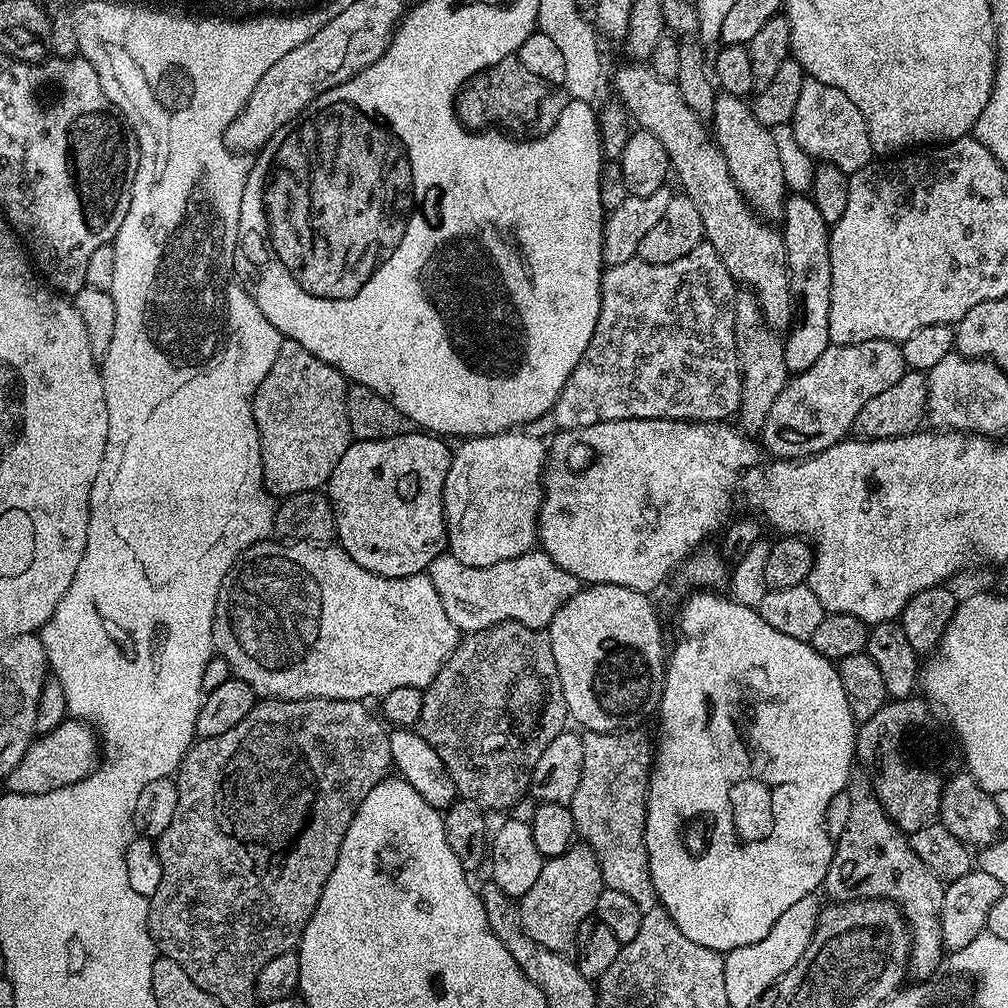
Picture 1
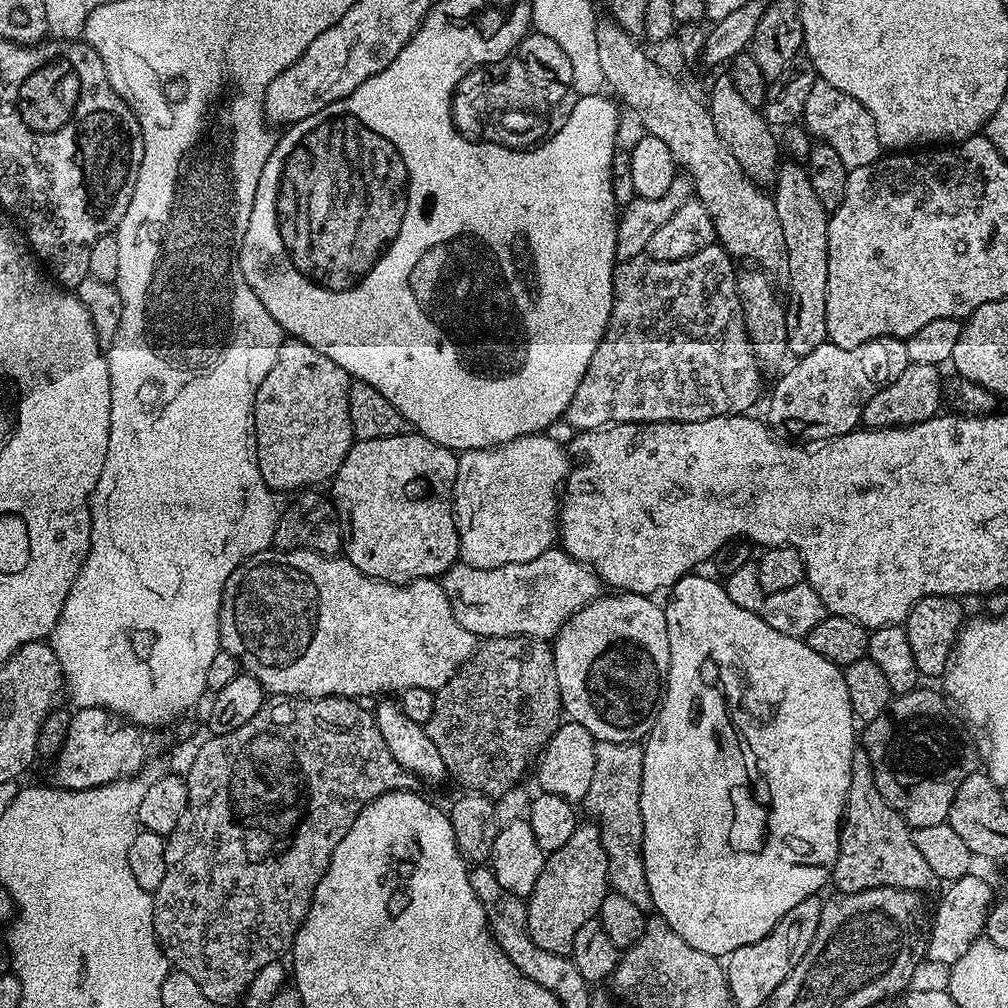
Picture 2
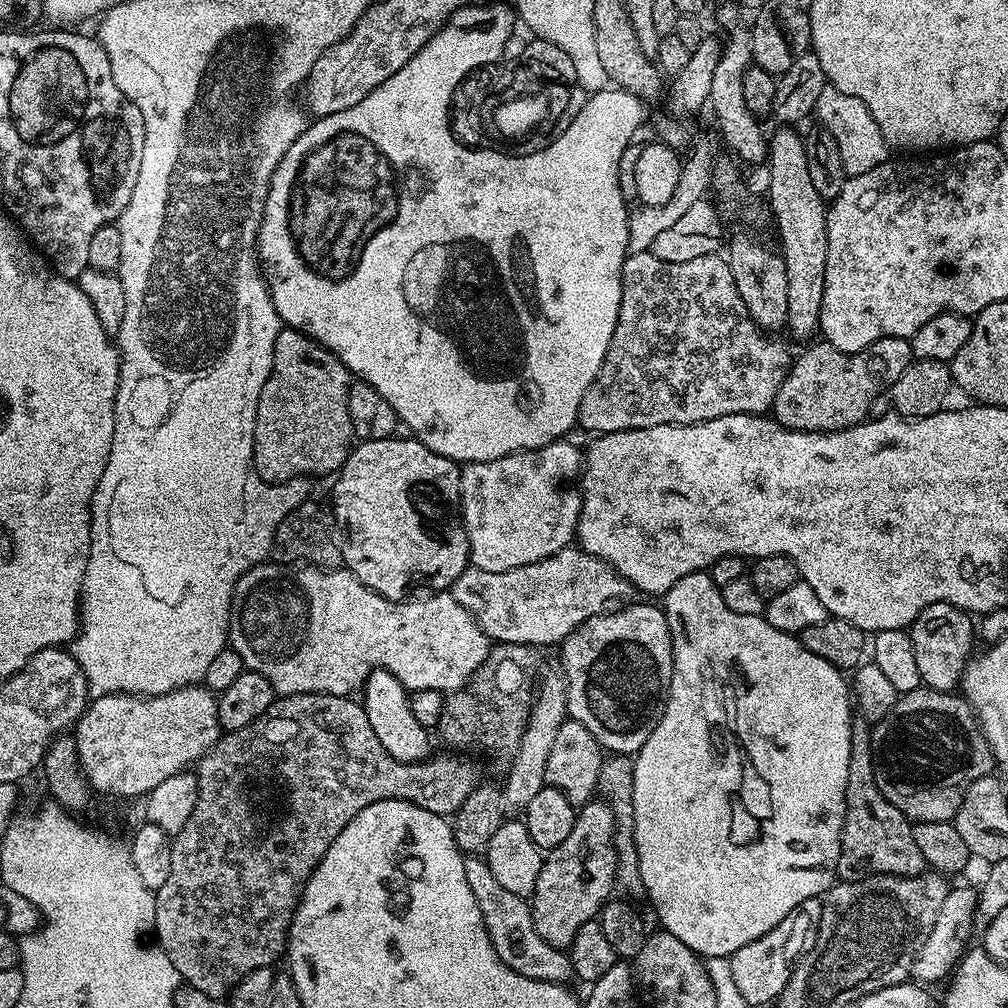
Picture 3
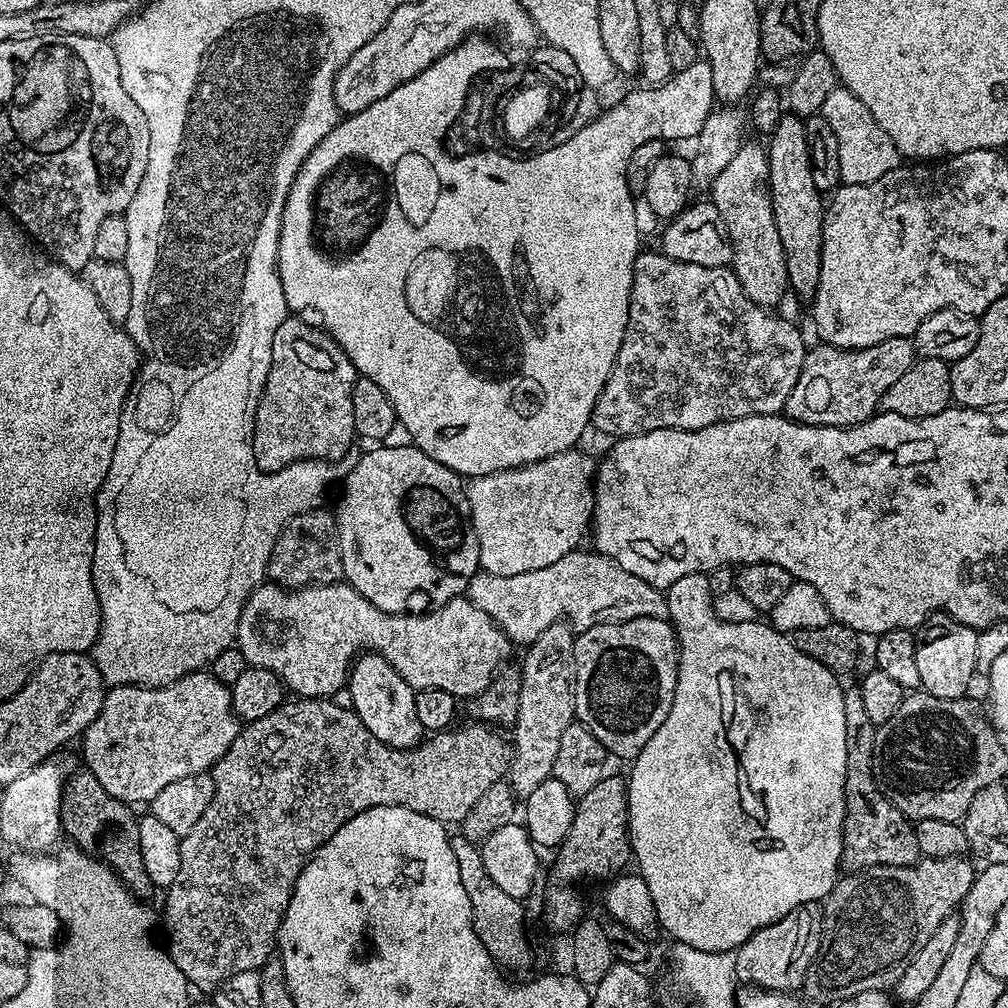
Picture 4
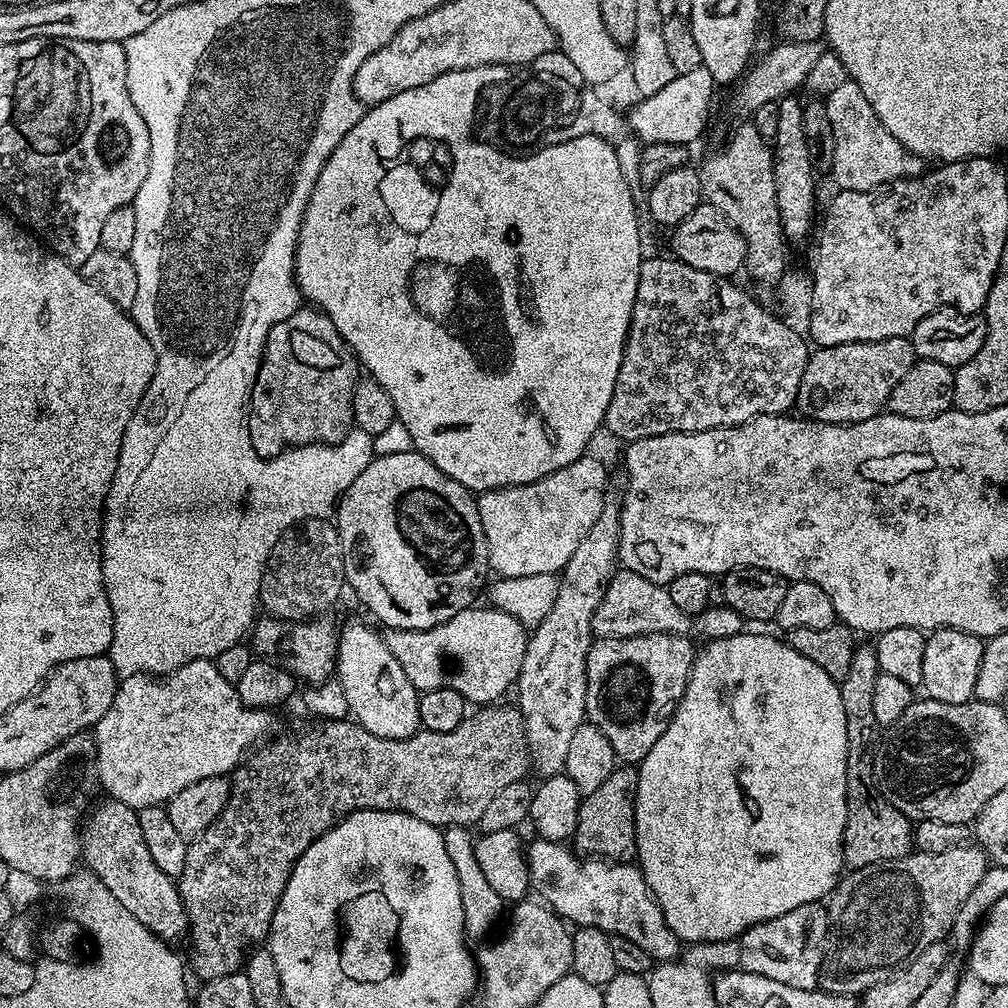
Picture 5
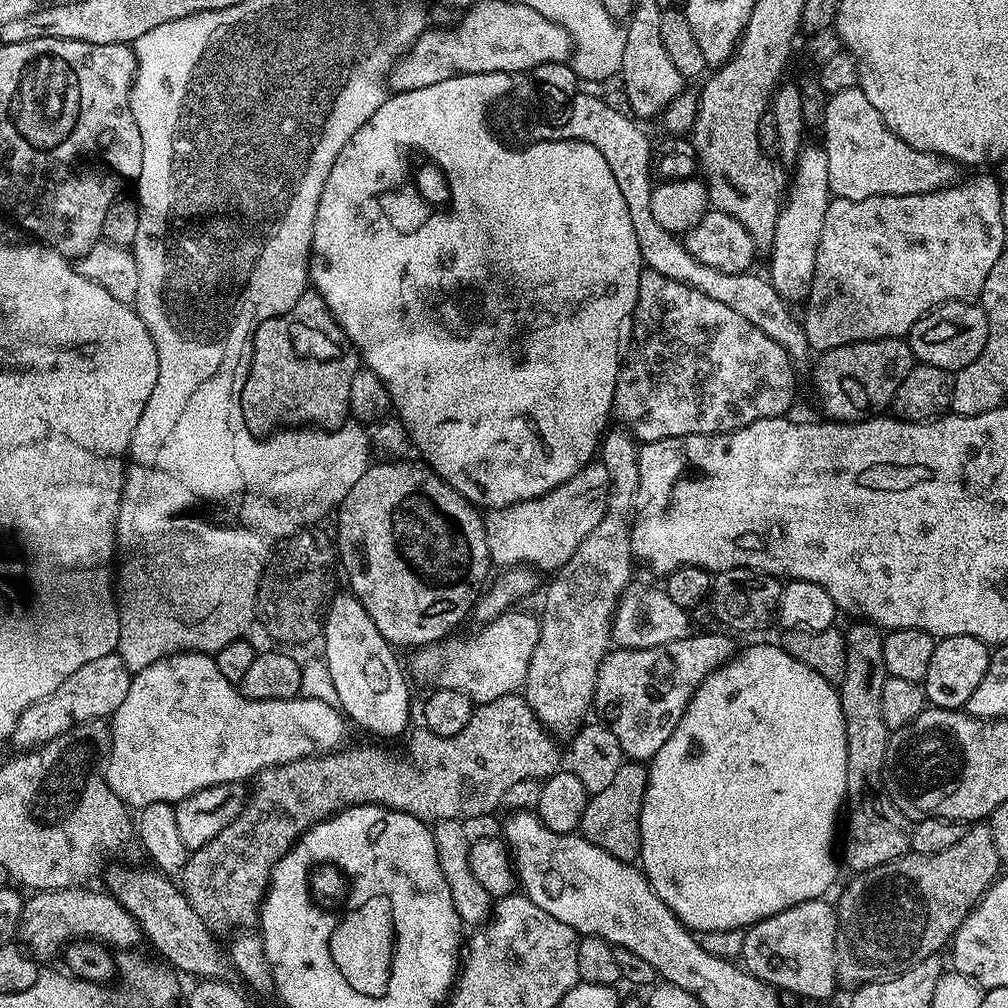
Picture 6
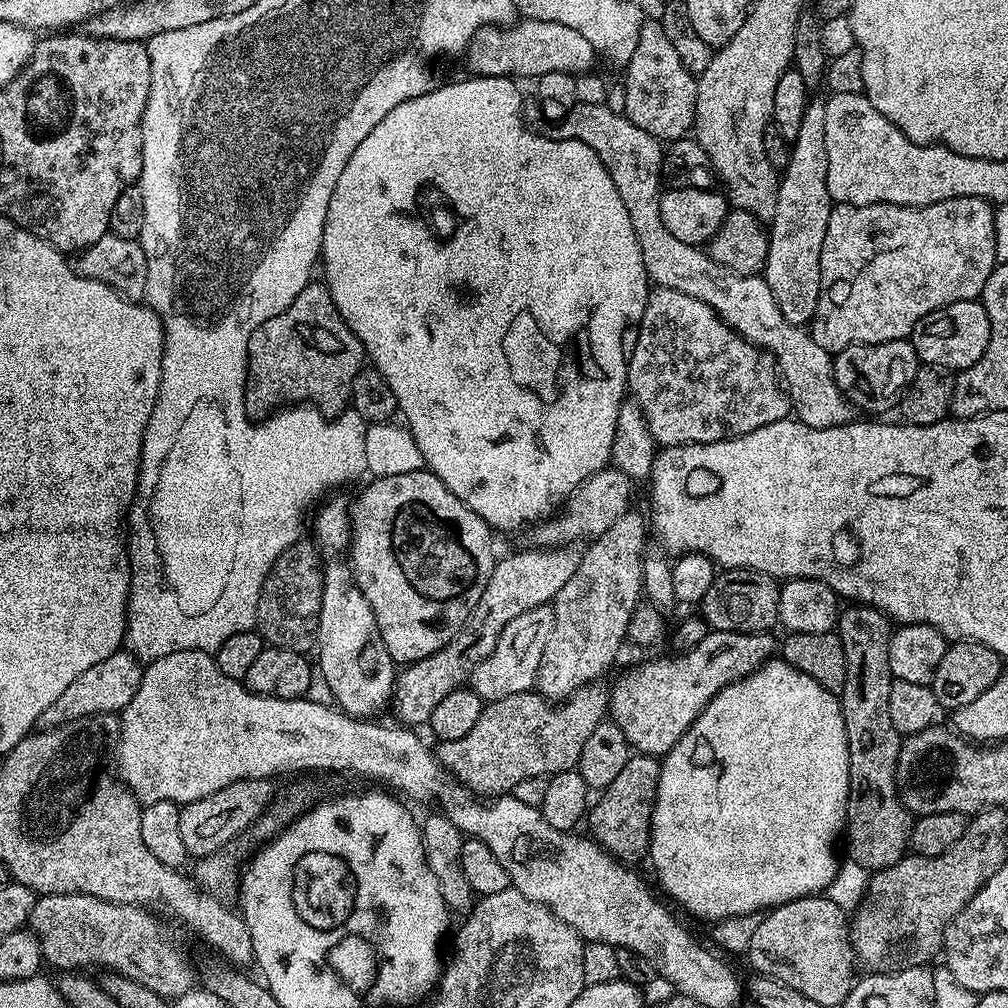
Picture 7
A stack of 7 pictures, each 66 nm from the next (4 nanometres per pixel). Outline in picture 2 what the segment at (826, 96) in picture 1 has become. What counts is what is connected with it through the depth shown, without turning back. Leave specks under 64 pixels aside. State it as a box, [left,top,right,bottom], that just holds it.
[802,78,882,170]

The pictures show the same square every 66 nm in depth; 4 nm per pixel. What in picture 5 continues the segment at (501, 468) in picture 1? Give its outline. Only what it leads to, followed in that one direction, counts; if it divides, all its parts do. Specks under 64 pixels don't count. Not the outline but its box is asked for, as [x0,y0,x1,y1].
[476,454,608,578]

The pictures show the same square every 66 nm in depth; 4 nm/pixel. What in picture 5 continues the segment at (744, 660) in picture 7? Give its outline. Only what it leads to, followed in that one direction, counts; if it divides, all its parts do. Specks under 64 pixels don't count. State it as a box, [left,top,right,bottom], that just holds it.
[586,633,694,766]

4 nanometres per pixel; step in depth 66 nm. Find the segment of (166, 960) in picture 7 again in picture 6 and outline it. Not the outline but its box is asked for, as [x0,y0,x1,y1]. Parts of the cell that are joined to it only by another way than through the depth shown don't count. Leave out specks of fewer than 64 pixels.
[16,886,142,961]

